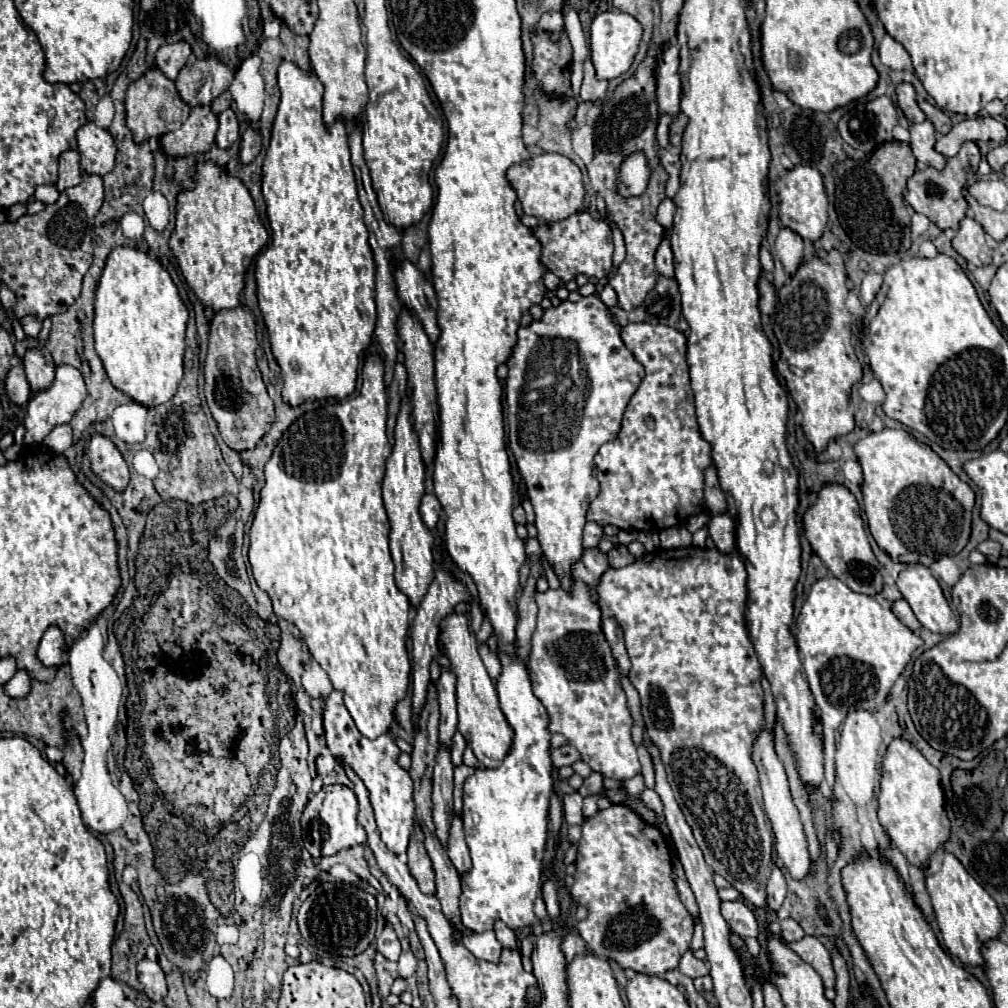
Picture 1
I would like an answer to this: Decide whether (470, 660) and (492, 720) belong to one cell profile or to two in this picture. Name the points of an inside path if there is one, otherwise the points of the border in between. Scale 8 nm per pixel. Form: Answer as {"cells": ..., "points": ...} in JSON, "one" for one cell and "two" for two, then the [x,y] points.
{"cells":"one","points":[[486,690]]}

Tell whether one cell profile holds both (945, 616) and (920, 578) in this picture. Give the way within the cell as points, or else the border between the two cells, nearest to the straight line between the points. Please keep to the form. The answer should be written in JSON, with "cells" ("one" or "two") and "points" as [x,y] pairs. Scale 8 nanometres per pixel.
{"cells":"one","points":[[926,602]]}

